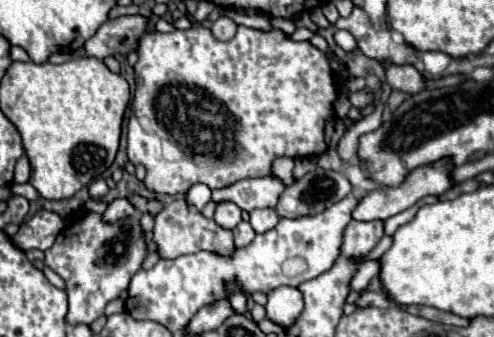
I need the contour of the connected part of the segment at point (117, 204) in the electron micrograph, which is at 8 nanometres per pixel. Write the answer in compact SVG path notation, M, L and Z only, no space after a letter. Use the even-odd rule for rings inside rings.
M119 197L119 199L111 201L111 203L109 203L109 207L107 207L107 211L103 213L105 221L109 221L109 223L119 221L119 219L129 217L129 215L135 215L135 207L129 203L129 199L127 199L127 197Z

